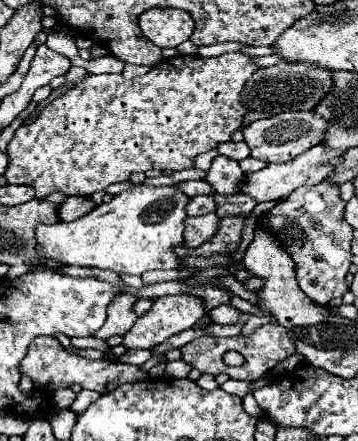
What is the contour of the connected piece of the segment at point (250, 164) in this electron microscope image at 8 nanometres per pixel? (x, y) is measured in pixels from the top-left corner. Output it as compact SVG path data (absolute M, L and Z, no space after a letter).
M246 157L246 159L242 159L238 165L240 165L240 169L242 169L244 173L252 173L252 171L258 171L258 169L264 169L264 167L266 167L264 161L254 159L254 157Z

